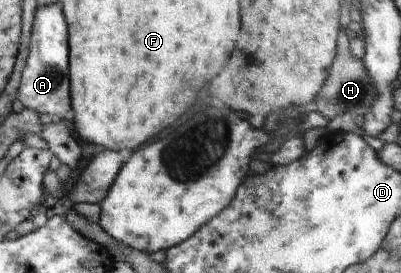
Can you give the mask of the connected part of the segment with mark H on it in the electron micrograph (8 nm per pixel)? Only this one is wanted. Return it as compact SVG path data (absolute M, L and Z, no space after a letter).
M343 29L339 33L339 37L337 37L337 51L331 64L329 77L325 79L321 91L317 93L317 99L314 99L317 104L317 112L333 123L335 123L335 117L338 115L349 114L353 117L367 115L371 105L373 105L373 101L377 99L377 87L371 81L371 77L369 77L369 73L367 73L367 69L363 65L363 59L351 55L349 41L350 39L347 37L345 29Z

